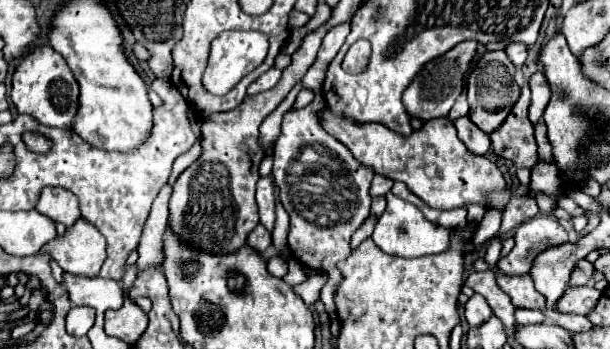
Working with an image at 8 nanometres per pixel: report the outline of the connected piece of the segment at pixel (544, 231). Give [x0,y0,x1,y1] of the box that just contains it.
[497,214,567,276]

